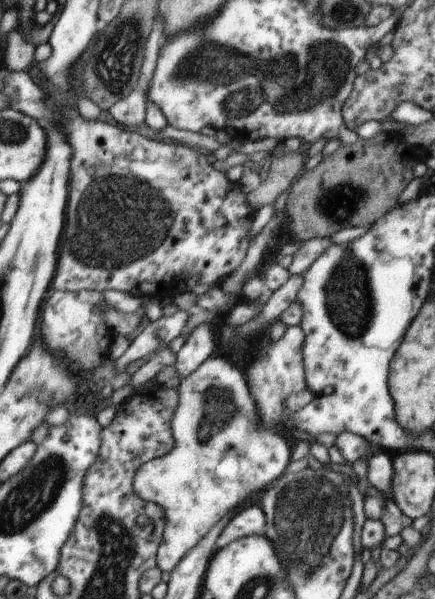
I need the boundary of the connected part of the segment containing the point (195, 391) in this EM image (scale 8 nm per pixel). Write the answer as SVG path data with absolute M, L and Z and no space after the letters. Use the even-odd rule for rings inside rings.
M208 358L200 367L184 377L177 387L179 408L171 429L176 447L166 457L148 461L135 473L134 488L144 501L156 503L166 511L167 527L163 544L160 545L159 564L161 571L171 572L196 543L210 532L228 513L237 511L240 505L251 502L265 491L274 479L278 479L290 463L288 441L272 429L266 429L260 421L258 407L250 395L251 388L244 373L224 359Z

